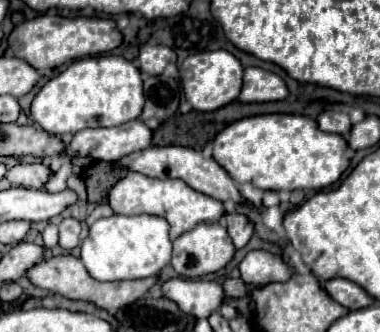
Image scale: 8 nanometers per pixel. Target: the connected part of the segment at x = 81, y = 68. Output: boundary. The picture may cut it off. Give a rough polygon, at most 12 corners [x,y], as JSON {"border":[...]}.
{"border":[[121,56],[71,62],[31,102],[63,136],[139,118],[143,82]]}

